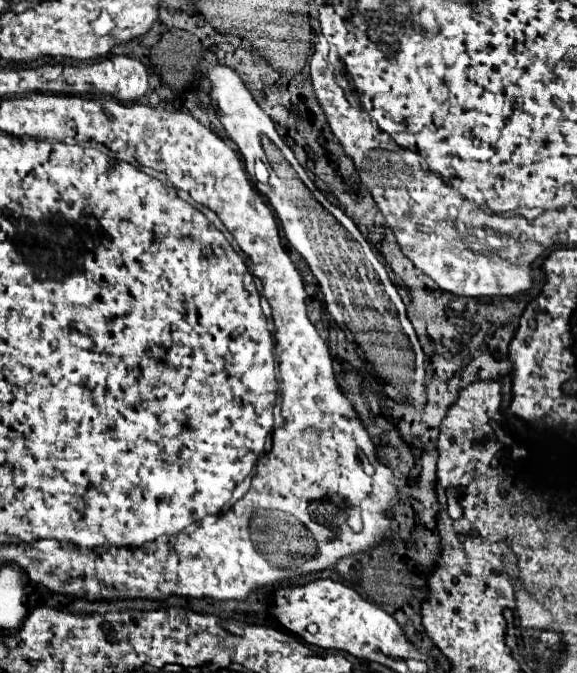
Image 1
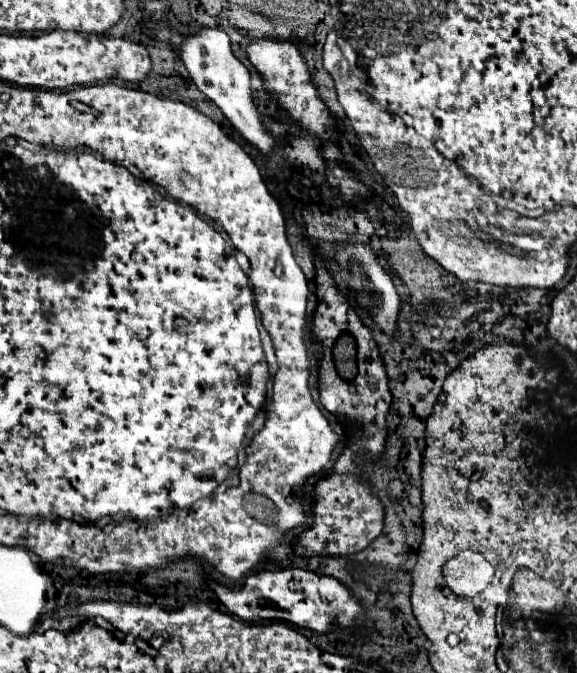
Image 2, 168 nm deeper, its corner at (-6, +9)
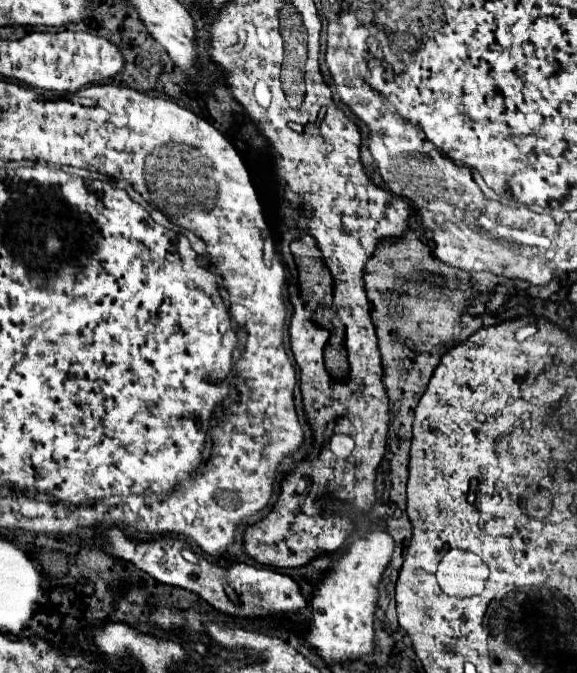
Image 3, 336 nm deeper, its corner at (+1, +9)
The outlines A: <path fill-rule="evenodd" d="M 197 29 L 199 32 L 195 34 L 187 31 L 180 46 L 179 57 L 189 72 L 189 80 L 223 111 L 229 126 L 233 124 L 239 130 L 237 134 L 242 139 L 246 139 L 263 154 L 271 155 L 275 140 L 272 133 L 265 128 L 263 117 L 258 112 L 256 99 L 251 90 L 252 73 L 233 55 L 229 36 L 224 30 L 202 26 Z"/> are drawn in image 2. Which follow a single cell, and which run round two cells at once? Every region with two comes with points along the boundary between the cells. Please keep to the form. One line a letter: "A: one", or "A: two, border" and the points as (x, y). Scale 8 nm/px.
A: one

